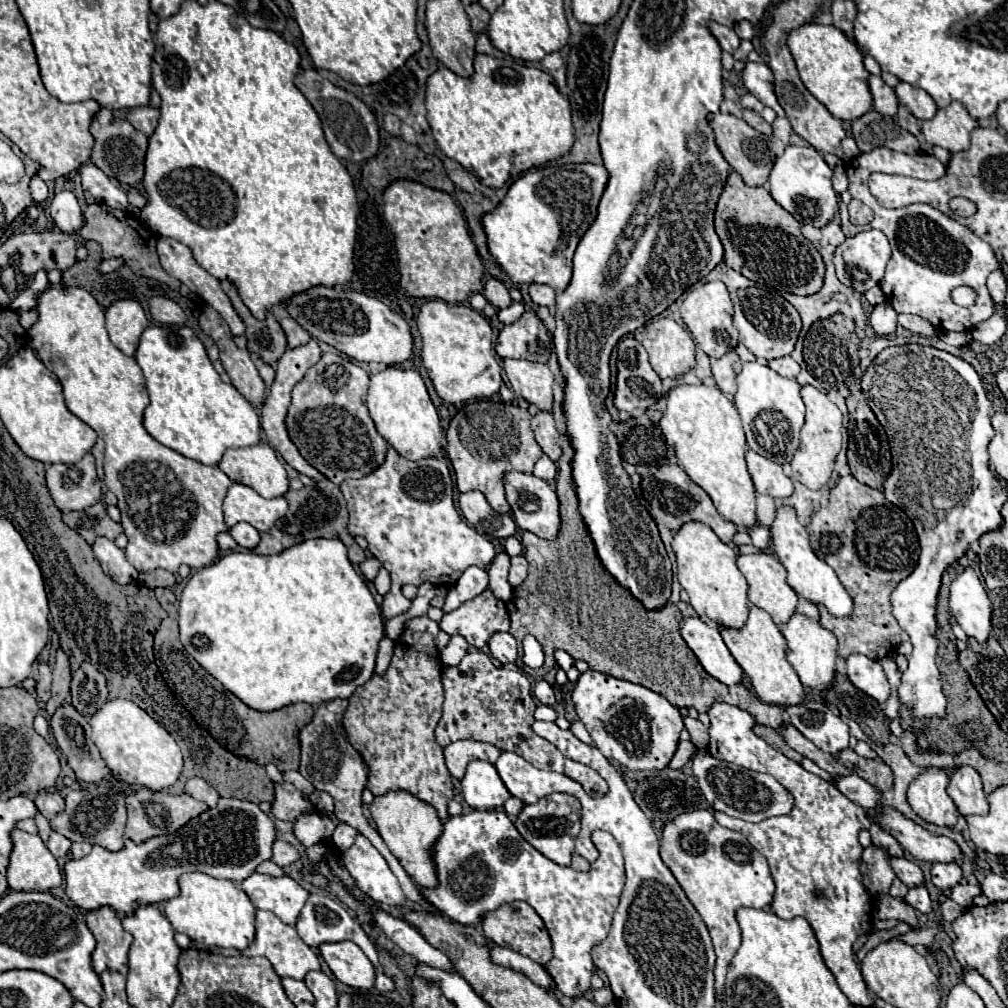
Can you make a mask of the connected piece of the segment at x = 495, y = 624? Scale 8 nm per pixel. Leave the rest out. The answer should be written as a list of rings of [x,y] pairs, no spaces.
[[[486,589],[482,595],[446,613],[440,621],[440,629],[448,635],[462,635],[472,647],[482,649],[492,633],[510,629],[510,615],[506,605]]]

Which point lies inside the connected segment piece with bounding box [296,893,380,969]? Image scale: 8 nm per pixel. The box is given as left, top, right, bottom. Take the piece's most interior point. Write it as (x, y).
(323, 918)

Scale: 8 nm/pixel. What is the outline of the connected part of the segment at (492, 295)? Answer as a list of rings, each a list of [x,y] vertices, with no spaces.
[[[494,277],[486,281],[486,285],[484,285],[484,297],[486,297],[494,307],[498,307],[498,309],[508,307],[508,305],[512,303],[506,287],[504,287],[498,279],[494,279]]]

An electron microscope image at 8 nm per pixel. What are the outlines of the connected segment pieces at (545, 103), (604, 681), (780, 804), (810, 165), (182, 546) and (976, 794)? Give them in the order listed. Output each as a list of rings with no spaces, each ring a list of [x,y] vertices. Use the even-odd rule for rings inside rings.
[[[476,55],[474,75],[470,79],[458,77],[446,67],[440,67],[428,77],[426,83],[426,109],[428,123],[440,151],[458,161],[466,171],[474,173],[482,185],[500,189],[512,175],[520,175],[528,169],[542,167],[566,155],[574,145],[574,127],[570,117],[570,103],[562,97],[554,85],[554,79],[542,69],[522,65],[514,59],[496,59],[490,55]]]
[[[588,669],[576,681],[572,699],[576,713],[592,735],[596,747],[620,769],[660,771],[672,759],[678,747],[680,731],[684,729],[684,719],[680,711],[662,695],[642,685]]]
[[[700,749],[692,759],[692,771],[698,779],[698,787],[704,793],[706,801],[714,807],[714,811],[722,811],[726,815],[744,819],[744,821],[764,821],[768,817],[786,815],[792,809],[792,795],[772,777],[766,773],[756,773],[736,763],[726,763],[722,759],[712,757],[706,749]]]
[[[788,145],[784,153],[776,159],[770,171],[770,179],[768,179],[770,195],[788,213],[792,213],[802,225],[808,223],[814,227],[824,227],[828,221],[832,221],[838,209],[838,195],[832,189],[830,177],[832,177],[832,169],[828,167],[828,163],[822,159],[822,155],[814,147]]]
[[[48,287],[46,291],[38,293],[36,313],[38,321],[28,331],[28,345],[38,353],[42,363],[60,379],[68,409],[84,423],[88,423],[106,443],[104,483],[118,497],[122,527],[128,537],[126,559],[138,571],[152,571],[162,567],[170,573],[178,573],[178,567],[182,563],[192,569],[200,569],[212,563],[218,553],[216,533],[228,531],[222,519],[222,501],[232,481],[218,467],[188,459],[148,435],[142,425],[142,411],[148,405],[142,369],[138,367],[134,357],[124,355],[110,341],[108,331],[104,327],[104,309],[88,291],[80,287]]]
[[[960,767],[958,771],[954,771],[954,775],[950,777],[948,795],[964,817],[988,813],[988,801],[982,791],[980,775],[972,767]]]

